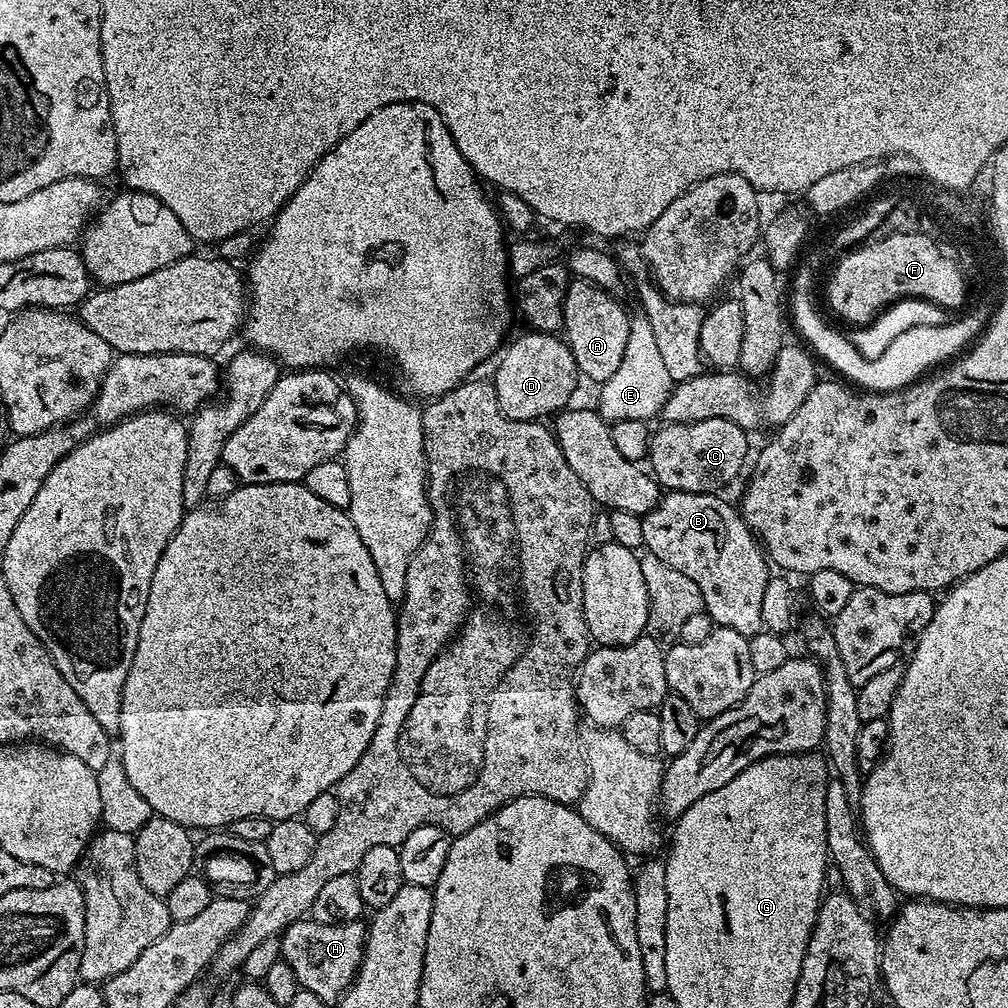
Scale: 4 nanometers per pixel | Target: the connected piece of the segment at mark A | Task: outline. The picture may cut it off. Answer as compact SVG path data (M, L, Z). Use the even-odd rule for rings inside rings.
M583 278L573 279L564 296L563 339L573 352L579 375L585 381L593 380L596 386L618 371L618 366L622 366L622 354L626 354L626 338L630 338L632 321L629 309L624 309L620 303L617 297Z

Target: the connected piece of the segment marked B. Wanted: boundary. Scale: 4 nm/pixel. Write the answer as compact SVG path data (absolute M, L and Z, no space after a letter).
M665 491L654 510L642 518L642 538L647 551L662 558L662 562L674 566L674 570L682 570L686 578L694 578L694 582L698 582L704 611L712 619L713 625L738 630L738 634L750 637L766 628L762 618L762 598L765 597L770 579L770 561L743 515L733 505L732 509L722 497L710 492Z

